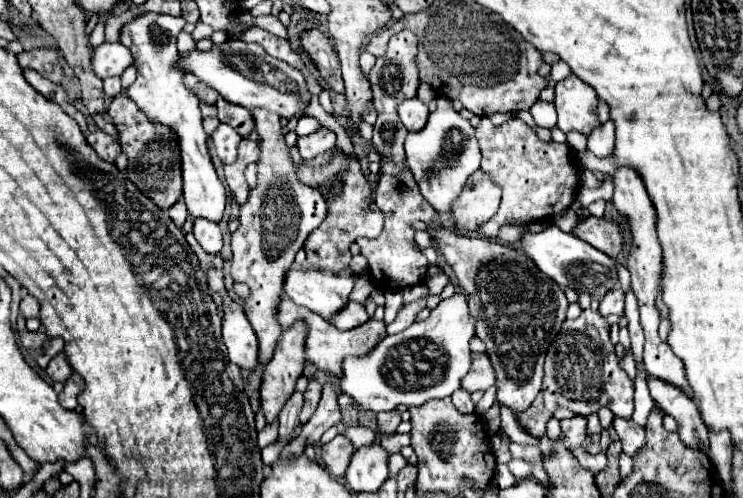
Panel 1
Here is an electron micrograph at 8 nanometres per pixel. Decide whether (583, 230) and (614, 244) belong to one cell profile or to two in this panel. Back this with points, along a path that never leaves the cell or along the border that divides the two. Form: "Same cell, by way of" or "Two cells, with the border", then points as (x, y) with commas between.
Same cell, by way of (614, 249)

